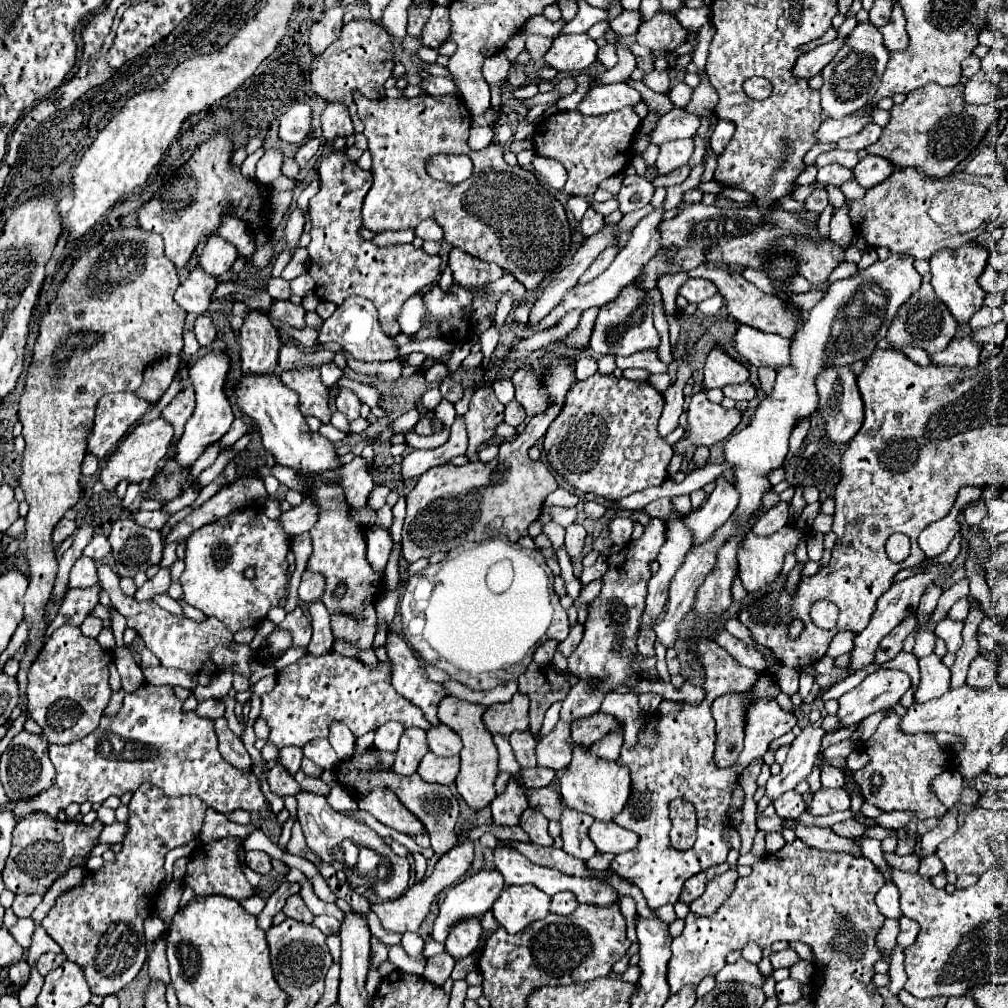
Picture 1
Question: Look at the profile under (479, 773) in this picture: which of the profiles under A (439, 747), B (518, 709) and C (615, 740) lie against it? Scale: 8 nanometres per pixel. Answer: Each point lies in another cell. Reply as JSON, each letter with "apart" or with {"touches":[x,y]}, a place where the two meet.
{"A":{"touches":[455,734]},"B":{"touches":[484,724]},"C":"apart"}

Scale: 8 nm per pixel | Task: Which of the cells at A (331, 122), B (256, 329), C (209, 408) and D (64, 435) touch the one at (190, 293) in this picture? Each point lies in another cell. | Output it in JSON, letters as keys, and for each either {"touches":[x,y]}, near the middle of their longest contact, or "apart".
{"A":"apart","B":"apart","C":"apart","D":{"touches":[176,302]}}

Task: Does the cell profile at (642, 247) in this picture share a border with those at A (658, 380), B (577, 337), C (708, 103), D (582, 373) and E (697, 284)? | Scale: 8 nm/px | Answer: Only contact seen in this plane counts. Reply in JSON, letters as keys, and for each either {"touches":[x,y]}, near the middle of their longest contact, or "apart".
{"A":"apart","B":{"touches":[591,307]},"C":"apart","D":"apart","E":"apart"}

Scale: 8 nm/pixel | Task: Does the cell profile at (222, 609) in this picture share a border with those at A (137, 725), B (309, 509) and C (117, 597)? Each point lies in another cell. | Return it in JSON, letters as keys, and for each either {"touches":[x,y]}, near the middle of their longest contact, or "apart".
{"A":"apart","B":{"touches":[282,529]},"C":{"touches":[222,623]}}

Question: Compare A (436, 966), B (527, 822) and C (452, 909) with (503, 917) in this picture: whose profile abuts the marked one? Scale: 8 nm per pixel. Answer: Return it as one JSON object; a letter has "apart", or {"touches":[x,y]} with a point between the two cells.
{"A":"apart","B":"apart","C":{"touches":[497,897]}}

